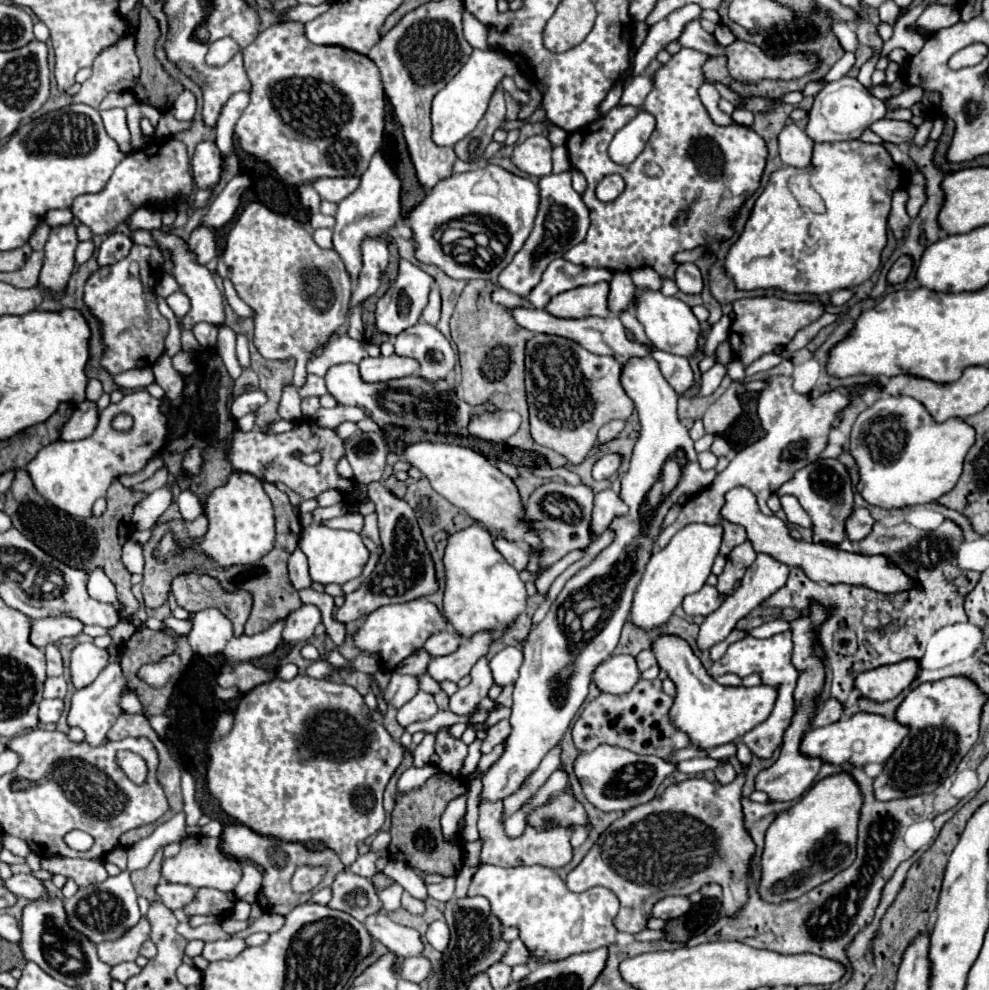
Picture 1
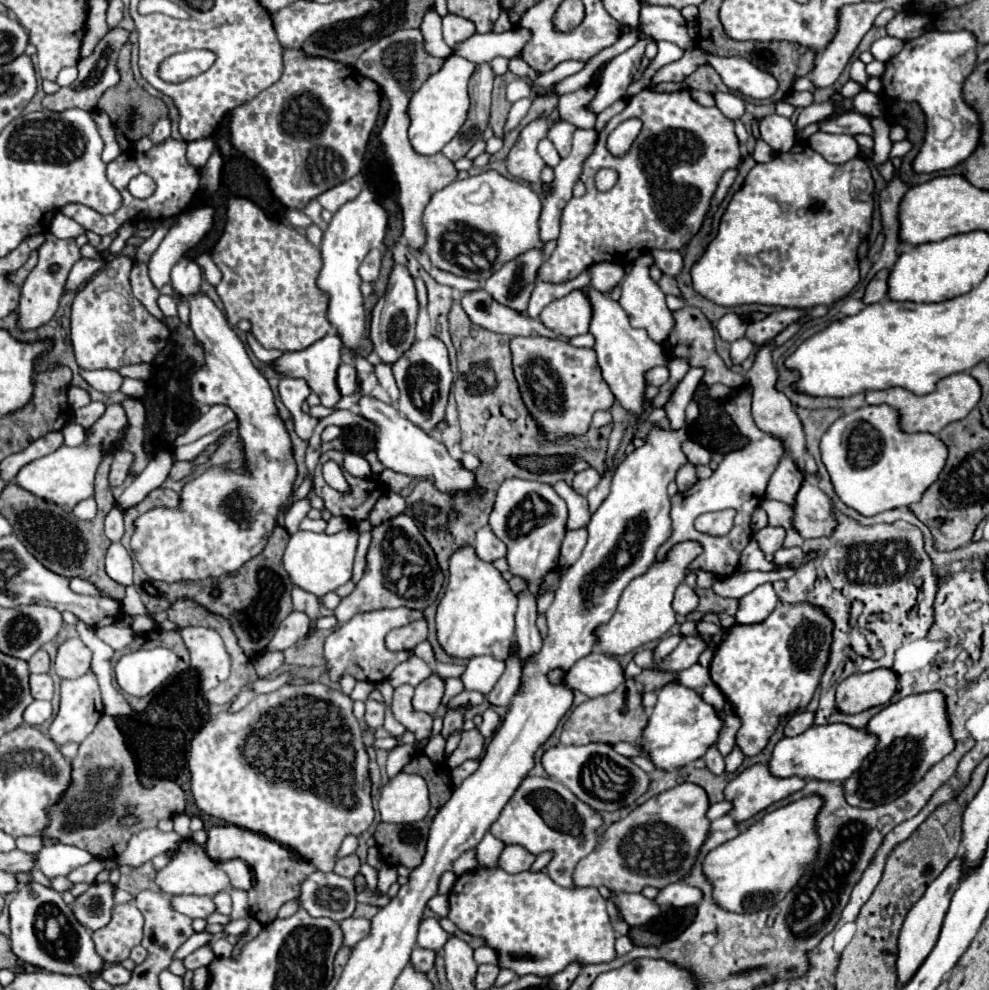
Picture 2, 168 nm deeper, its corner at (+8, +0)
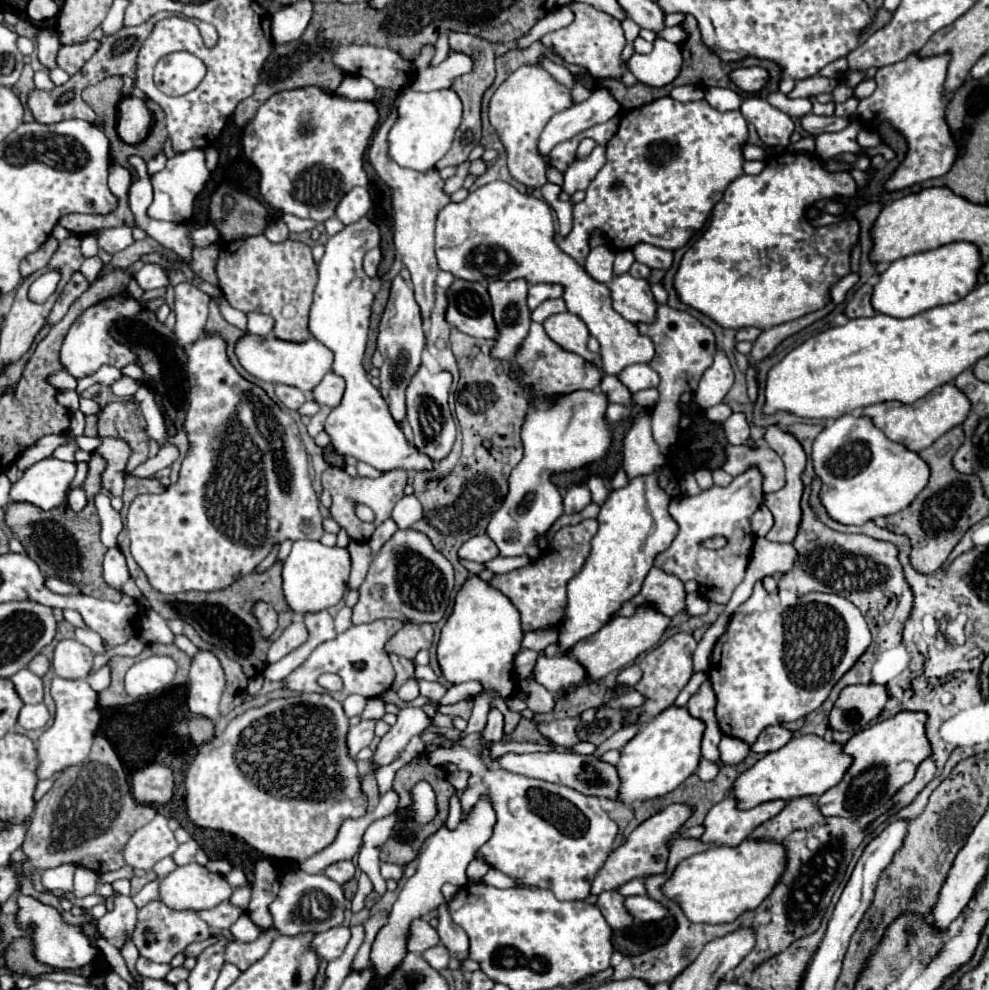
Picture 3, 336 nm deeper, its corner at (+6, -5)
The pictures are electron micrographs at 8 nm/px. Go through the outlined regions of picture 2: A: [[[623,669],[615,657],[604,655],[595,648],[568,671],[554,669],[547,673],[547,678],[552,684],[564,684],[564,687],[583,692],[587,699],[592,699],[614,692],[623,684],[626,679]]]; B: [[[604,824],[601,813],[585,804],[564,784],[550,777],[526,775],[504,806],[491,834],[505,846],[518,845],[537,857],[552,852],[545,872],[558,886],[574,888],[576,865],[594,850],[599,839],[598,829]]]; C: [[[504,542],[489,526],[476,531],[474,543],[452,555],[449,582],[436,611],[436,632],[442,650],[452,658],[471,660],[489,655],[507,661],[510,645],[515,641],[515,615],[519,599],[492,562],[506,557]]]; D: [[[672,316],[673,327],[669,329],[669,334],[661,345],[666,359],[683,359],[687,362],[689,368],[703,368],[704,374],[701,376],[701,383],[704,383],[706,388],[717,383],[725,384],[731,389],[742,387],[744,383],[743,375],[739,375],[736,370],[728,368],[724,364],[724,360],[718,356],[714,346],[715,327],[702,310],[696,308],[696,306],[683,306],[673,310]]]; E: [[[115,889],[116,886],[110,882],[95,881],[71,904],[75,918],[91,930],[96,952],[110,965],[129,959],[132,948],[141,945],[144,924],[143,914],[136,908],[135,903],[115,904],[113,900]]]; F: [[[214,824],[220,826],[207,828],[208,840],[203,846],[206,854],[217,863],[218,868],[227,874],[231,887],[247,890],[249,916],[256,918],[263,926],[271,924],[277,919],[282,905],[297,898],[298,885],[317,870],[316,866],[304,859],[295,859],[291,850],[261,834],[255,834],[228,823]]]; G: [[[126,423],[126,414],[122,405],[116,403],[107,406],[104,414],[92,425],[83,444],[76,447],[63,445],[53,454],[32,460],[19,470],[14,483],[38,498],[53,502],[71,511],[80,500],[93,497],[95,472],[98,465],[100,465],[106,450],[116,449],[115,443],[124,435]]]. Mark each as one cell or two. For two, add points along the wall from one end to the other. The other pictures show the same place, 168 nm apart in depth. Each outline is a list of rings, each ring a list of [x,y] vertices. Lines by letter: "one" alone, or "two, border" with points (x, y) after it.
A: one
B: one
C: two, border (473, 545), (472, 549), (475, 553), (481, 559), (491, 563)
D: one
E: two, border (115, 905), (111, 908), (109, 920), (98, 929), (91, 931)
F: two, border (217, 863), (226, 859), (241, 859), (250, 869), (252, 875), (252, 883), (248, 891)
G: one

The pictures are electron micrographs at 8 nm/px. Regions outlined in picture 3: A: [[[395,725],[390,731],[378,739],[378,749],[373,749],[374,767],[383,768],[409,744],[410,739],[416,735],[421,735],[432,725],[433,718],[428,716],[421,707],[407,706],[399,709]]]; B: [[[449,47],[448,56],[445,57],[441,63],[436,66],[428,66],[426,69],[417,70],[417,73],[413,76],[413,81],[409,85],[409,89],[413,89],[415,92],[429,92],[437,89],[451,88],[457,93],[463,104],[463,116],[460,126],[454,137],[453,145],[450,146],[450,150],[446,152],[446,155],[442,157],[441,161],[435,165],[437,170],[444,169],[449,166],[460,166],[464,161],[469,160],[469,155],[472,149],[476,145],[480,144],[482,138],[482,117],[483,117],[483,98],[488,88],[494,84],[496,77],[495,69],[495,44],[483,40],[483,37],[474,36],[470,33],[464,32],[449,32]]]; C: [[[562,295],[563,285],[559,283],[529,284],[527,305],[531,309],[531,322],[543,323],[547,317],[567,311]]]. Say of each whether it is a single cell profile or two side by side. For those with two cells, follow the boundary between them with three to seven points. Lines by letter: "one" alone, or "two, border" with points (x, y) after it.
A: one
B: two, border (451, 49), (467, 52), (473, 59), (473, 67), (459, 76), (451, 87)
C: two, border (561, 298), (555, 297), (543, 300), (531, 310)

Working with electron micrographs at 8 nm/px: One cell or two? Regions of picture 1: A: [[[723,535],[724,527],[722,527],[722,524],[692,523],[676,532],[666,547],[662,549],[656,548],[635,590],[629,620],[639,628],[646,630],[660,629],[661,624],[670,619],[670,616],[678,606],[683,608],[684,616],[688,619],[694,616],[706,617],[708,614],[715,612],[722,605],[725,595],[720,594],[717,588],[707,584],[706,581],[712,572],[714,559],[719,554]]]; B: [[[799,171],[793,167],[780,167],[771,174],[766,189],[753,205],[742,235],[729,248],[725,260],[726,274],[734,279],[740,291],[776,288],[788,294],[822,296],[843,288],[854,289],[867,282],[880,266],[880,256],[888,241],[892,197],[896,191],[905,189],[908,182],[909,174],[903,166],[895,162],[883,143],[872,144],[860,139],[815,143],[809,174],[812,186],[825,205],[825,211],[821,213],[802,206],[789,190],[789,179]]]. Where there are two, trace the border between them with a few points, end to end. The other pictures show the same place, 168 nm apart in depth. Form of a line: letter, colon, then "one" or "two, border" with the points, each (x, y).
A: two, border (706, 584), (695, 592), (689, 593), (682, 600), (681, 605)
B: one

